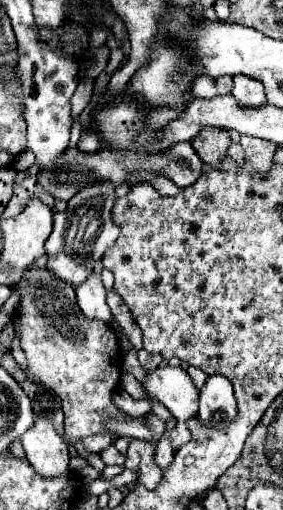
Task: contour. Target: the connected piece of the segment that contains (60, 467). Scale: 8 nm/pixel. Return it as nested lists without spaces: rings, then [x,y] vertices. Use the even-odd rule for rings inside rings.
[[[37,416],[35,426],[21,436],[21,444],[39,476],[55,478],[69,472],[67,442],[55,432],[51,418]]]

